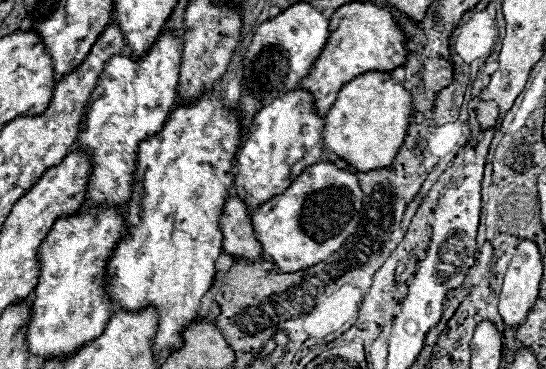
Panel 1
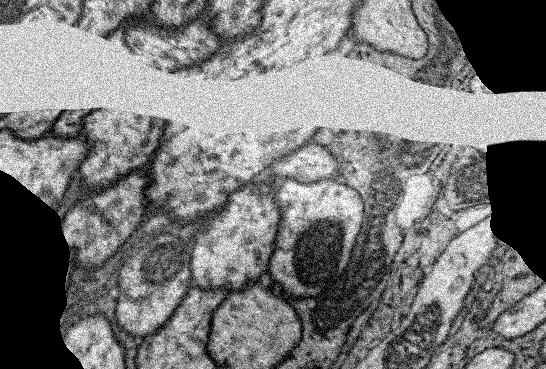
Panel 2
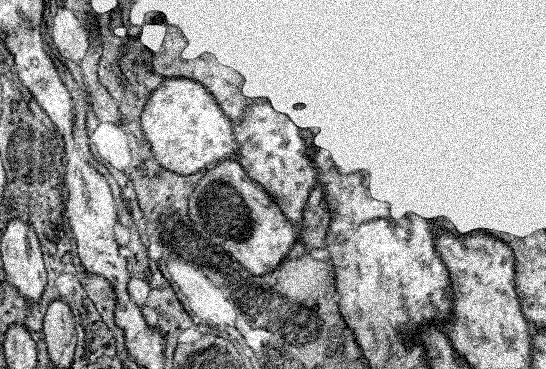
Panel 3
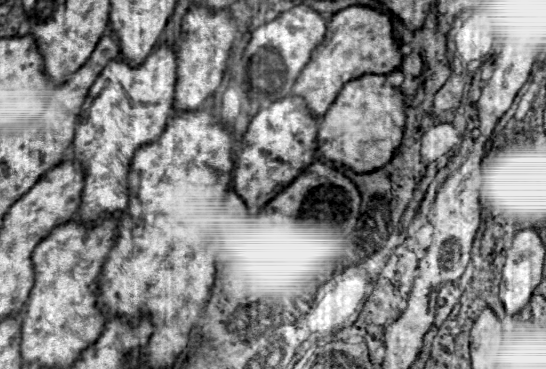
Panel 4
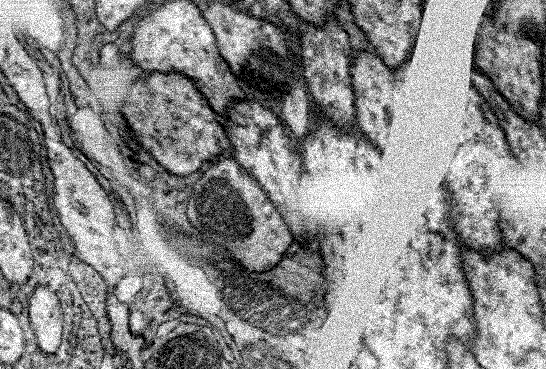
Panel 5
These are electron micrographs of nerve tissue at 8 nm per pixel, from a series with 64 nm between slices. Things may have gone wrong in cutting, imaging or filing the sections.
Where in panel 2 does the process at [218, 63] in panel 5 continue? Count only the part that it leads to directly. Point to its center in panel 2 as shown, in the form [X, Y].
[175, 362]

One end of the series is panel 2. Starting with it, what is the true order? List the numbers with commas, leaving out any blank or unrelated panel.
2, 1, 4, 3, 5

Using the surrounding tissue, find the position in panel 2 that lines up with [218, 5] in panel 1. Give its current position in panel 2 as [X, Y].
[84, 238]

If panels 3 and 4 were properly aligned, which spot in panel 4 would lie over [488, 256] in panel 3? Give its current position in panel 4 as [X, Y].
[57, 256]

